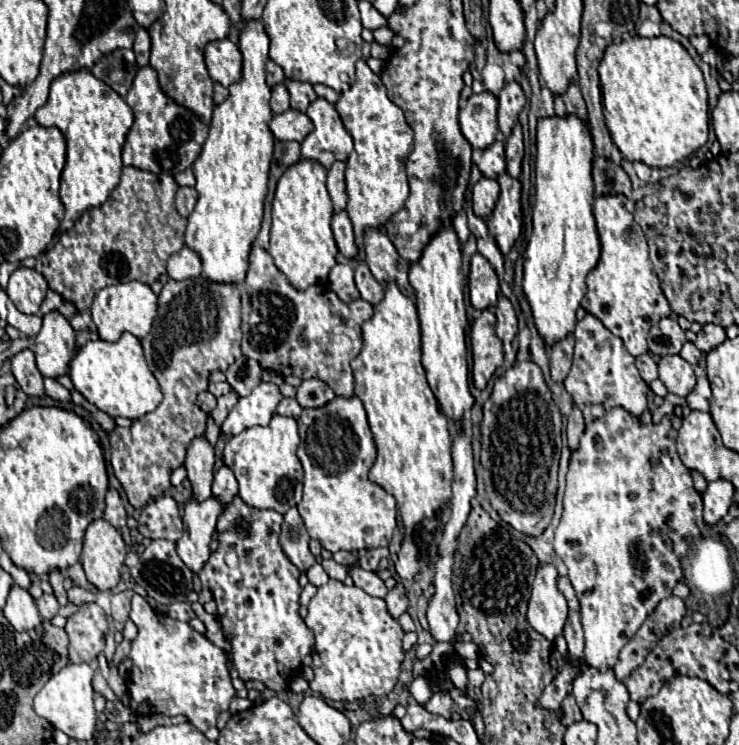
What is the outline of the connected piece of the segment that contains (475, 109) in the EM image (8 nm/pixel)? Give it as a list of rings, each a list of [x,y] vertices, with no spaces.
[[[489,91],[471,95],[459,111],[459,123],[465,139],[475,149],[489,147],[497,133],[497,97]]]

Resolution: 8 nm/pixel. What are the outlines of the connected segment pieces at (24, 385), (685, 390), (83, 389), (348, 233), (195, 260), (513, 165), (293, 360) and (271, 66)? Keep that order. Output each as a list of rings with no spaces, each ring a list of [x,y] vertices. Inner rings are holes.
[[[25,349],[11,359],[11,371],[19,383],[19,387],[33,397],[45,397],[45,387],[43,387],[43,375],[39,373],[35,365],[35,355],[33,351]]]
[[[679,355],[661,357],[659,379],[665,383],[669,393],[675,393],[679,397],[687,397],[695,387],[695,371]]]
[[[123,333],[119,341],[107,343],[107,341],[89,341],[83,345],[77,355],[69,363],[69,377],[75,385],[75,389],[97,409],[109,413],[111,417],[127,417],[127,419],[139,419],[161,403],[163,395],[157,385],[157,379],[147,367],[147,361],[143,357],[143,349],[137,337],[131,333]]]
[[[345,211],[333,215],[331,229],[333,229],[333,235],[335,235],[335,243],[337,243],[339,253],[345,255],[349,261],[355,259],[357,253],[359,253],[359,249],[357,249],[357,243],[355,243],[353,225],[351,225],[351,221],[349,221],[349,217],[347,217]]]
[[[183,247],[181,251],[173,253],[167,261],[167,275],[175,281],[185,281],[201,275],[201,261],[195,251]]]
[[[519,123],[513,127],[513,133],[505,141],[505,153],[507,153],[507,173],[511,177],[519,177],[523,159],[523,135]]]
[[[253,245],[251,255],[249,255],[249,273],[245,283],[239,287],[241,293],[241,329],[243,329],[243,339],[241,339],[241,351],[245,357],[259,361],[263,369],[273,369],[275,373],[287,377],[287,375],[297,375],[301,379],[321,379],[325,381],[335,395],[339,397],[353,397],[353,371],[350,363],[353,357],[357,357],[361,349],[361,325],[373,317],[373,305],[367,303],[365,299],[355,299],[353,303],[343,303],[339,297],[329,289],[329,285],[313,285],[307,291],[297,291],[293,289],[285,275],[275,267],[271,255]]]
[[[271,59],[267,61],[265,69],[267,69],[267,85],[269,85],[269,87],[273,87],[273,85],[277,85],[277,83],[283,83],[283,81],[285,81],[283,69],[281,69],[277,63],[273,63]]]

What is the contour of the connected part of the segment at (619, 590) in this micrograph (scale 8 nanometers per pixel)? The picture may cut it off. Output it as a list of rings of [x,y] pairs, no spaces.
[[[609,409],[605,417],[585,427],[579,447],[569,457],[563,517],[555,529],[553,547],[567,565],[571,585],[581,603],[585,661],[589,667],[607,669],[617,663],[619,651],[641,627],[645,617],[683,581],[681,557],[701,537],[705,525],[703,499],[693,487],[691,471],[677,455],[675,441],[669,437],[672,416],[667,414],[660,423],[647,425],[641,423],[641,417],[625,413],[625,409]]]

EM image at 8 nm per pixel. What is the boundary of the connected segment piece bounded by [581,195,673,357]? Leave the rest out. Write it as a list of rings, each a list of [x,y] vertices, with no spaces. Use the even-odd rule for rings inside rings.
[[[625,195],[597,197],[593,203],[593,215],[597,221],[601,257],[597,267],[587,277],[587,295],[581,307],[593,313],[613,335],[617,335],[633,357],[647,351],[647,331],[661,317],[673,317],[669,303],[659,289],[659,279],[653,273],[653,265],[647,255],[647,241],[641,227],[633,219],[633,203]]]

